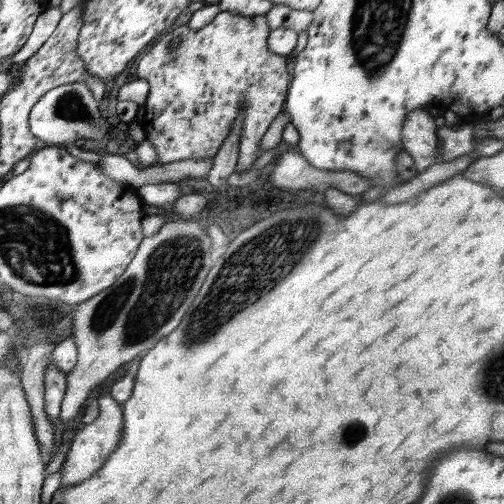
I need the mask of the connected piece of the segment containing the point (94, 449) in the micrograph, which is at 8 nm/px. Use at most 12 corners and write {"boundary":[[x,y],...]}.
{"boundary":[[97,398],[99,416],[73,436],[59,490],[92,476],[120,444],[122,404]]}

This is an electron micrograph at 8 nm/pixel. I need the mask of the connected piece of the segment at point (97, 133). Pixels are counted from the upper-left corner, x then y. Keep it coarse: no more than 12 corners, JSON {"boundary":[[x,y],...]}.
{"boundary":[[82,80],[44,93],[29,114],[41,145],[102,140],[114,128]]}

